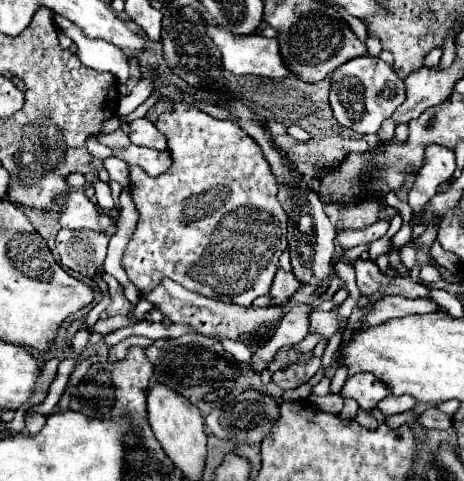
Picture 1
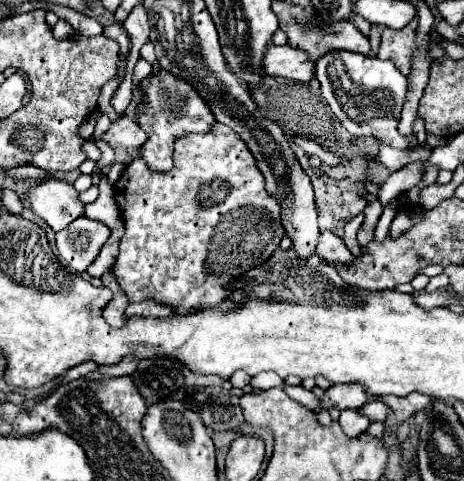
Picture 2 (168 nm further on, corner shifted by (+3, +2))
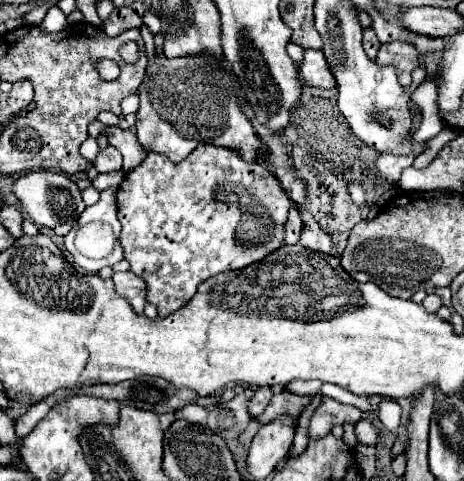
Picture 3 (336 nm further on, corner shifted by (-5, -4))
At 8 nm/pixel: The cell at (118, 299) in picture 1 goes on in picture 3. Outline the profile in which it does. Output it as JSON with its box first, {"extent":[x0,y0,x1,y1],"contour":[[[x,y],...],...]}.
{"extent":[112,271,146,313],"contour":[[[126,271],[126,273],[114,273],[112,277],[116,291],[120,291],[120,295],[124,295],[136,313],[144,311],[146,305],[146,283],[144,279],[140,279],[136,273]]]}

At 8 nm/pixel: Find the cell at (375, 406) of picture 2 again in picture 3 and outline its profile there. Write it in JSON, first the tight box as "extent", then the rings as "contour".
{"extent":[354,419,378,445],"contour":[[[362,419],[354,425],[354,433],[356,433],[356,439],[358,443],[362,445],[374,445],[376,439],[378,439],[378,433],[376,433],[376,427],[368,421],[368,419]]]}

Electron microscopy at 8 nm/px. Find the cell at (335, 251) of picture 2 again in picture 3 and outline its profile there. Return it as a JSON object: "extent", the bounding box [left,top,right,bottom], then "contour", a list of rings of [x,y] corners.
{"extent":[300,213,334,255],"contour":[[[304,213],[302,219],[304,219],[304,229],[302,229],[302,235],[300,235],[300,245],[332,255],[334,245],[330,241],[330,237],[318,227],[318,223],[312,219],[312,215]]]}

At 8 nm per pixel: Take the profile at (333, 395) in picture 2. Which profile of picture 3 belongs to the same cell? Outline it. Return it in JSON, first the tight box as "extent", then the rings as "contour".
{"extent":[308,397,362,439],"contour":[[[322,397],[318,409],[310,417],[310,427],[308,427],[308,437],[310,439],[320,439],[332,431],[334,425],[344,425],[344,423],[358,423],[362,419],[362,411],[338,403],[330,397]]]}

